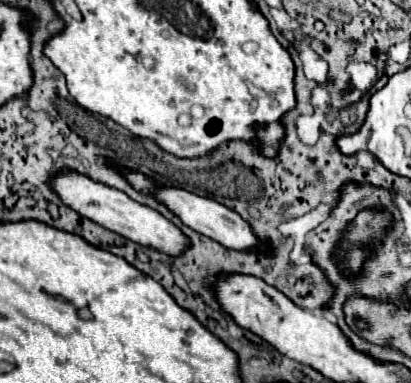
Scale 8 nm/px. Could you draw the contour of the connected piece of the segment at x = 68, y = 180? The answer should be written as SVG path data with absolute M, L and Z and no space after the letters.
M70 170L54 176L50 180L50 186L54 188L54 192L62 198L62 202L66 206L74 208L78 214L90 218L92 222L96 222L96 224L136 242L136 244L150 246L150 248L164 252L168 256L180 256L190 248L190 238L178 226L174 226L170 220L166 220L160 212L152 210L150 206L134 202L130 196L126 196L124 192L120 192L116 188L104 186L100 182L90 180L84 174L70 172Z

